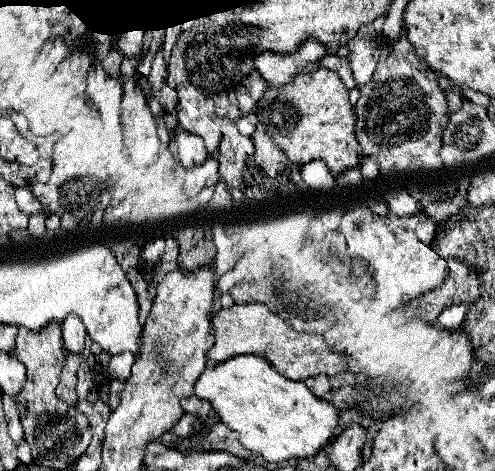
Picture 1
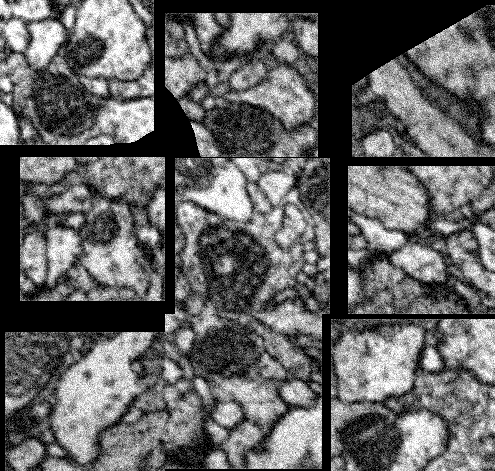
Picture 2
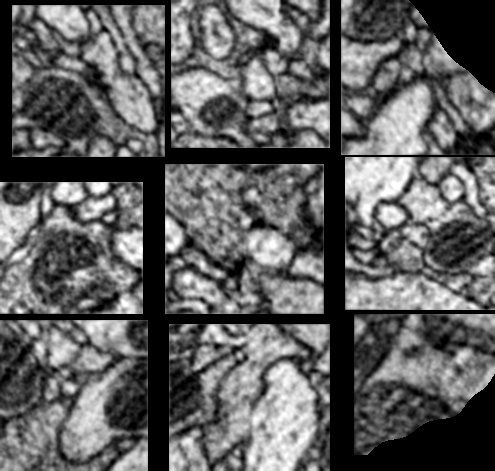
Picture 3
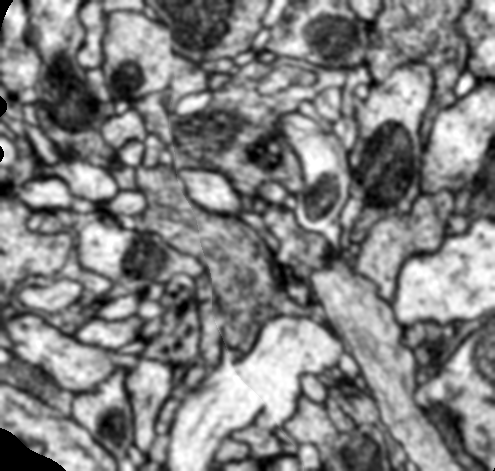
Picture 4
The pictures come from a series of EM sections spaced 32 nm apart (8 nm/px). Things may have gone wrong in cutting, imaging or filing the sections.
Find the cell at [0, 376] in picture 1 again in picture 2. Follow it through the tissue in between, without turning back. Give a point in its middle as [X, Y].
[227, 413]

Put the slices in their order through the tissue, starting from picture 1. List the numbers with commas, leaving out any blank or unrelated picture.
1, 4, 3, 2

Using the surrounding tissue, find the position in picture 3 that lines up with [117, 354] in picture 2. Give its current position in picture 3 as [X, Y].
[272, 469]

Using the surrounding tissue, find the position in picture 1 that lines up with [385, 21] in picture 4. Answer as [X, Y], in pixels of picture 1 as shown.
[485, 218]

